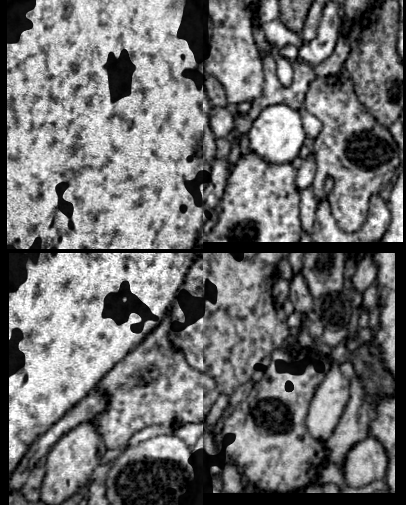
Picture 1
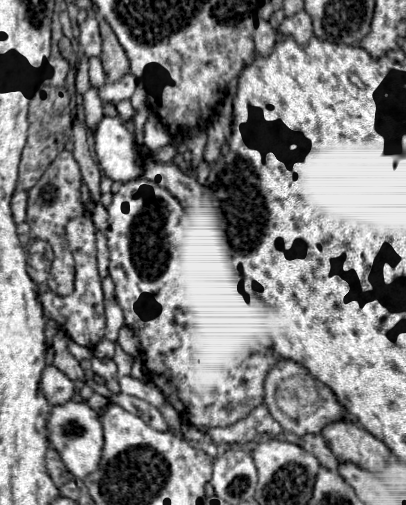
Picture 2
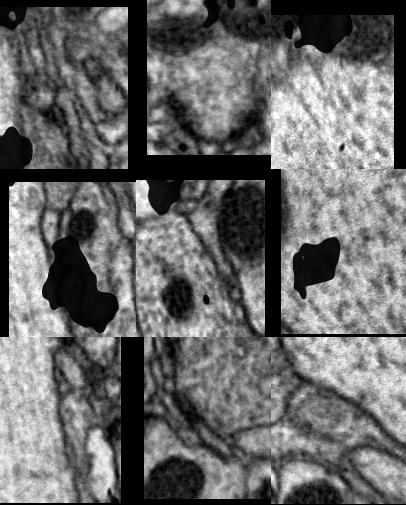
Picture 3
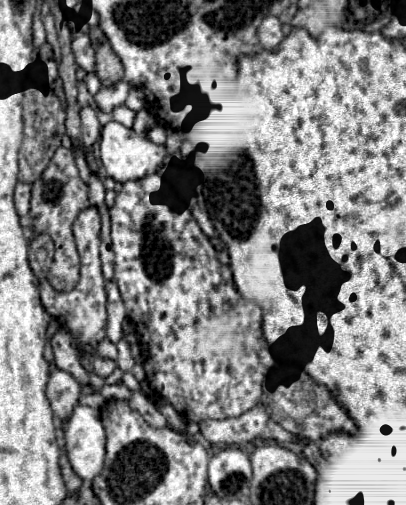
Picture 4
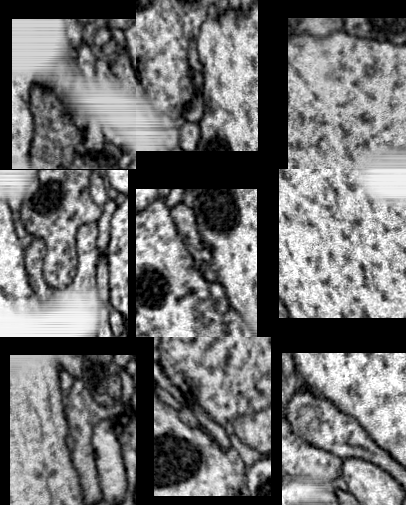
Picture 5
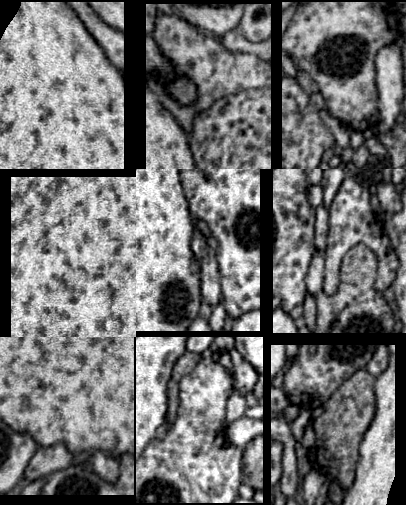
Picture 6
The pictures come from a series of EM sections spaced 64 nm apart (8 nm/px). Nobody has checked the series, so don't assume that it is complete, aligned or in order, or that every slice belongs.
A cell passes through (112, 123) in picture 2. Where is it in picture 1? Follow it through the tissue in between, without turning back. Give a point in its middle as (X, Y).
(277, 136)

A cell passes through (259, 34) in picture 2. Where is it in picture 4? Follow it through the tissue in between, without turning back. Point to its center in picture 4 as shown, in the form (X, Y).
(271, 32)

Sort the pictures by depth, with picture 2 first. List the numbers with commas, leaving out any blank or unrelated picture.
2, 4, 3, 5, 6, 1

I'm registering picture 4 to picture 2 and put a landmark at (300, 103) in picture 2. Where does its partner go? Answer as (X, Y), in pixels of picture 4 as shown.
(307, 99)

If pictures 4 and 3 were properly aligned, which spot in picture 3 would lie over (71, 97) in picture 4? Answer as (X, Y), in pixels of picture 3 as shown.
(73, 125)

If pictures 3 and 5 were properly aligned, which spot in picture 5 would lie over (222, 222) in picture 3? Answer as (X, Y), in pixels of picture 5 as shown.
(198, 206)

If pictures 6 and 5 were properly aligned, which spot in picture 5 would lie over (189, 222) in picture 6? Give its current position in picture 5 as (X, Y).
(220, 279)

